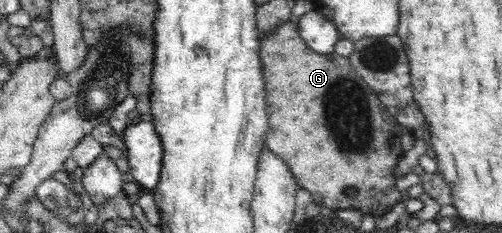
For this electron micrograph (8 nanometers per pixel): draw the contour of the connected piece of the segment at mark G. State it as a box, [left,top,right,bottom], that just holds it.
[259,16,405,217]

